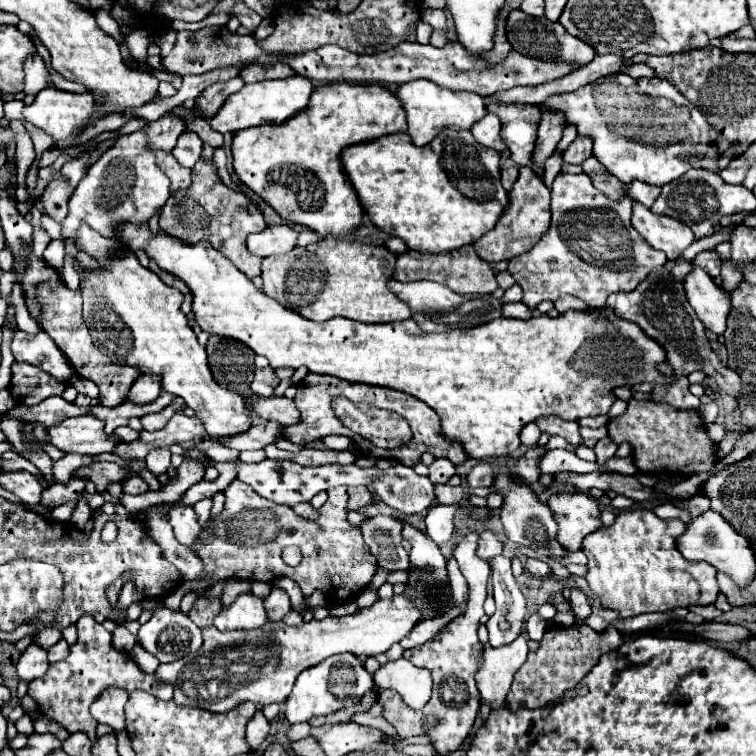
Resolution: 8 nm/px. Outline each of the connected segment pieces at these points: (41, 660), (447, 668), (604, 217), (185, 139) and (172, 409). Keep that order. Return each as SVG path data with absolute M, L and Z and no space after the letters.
M25 649L17 661L17 677L19 681L31 683L47 673L49 661L47 661L47 651L43 649Z
M463 539L455 547L455 553L453 553L463 577L469 583L469 605L467 605L465 615L457 617L455 621L447 625L441 641L433 641L433 643L429 641L425 645L407 649L403 653L405 659L409 659L411 663L419 663L419 665L425 663L425 667L433 673L431 701L421 711L413 711L405 705L401 695L393 689L383 689L377 695L377 701L383 705L383 717L397 729L397 735L401 739L413 737L413 735L429 735L439 755L457 751L457 747L469 735L473 721L479 713L479 691L475 685L475 673L479 671L479 665L483 661L483 647L477 639L477 627L479 627L479 619L483 617L483 601L487 595L485 591L487 591L487 579L489 579L491 569L489 565L485 565L485 561L475 557L475 547L477 547L475 541Z
M559 173L551 187L551 225L543 233L539 243L509 261L509 271L523 289L523 303L531 309L541 301L557 301L563 295L573 295L583 299L593 309L603 309L611 293L633 291L653 269L661 267L667 257L665 253L653 249L633 227L631 227L631 199L609 199L597 191L587 175L565 175Z
M183 131L171 153L179 161L179 165L191 169L195 161L201 157L201 145L201 139L193 131Z
M175 397L163 411L141 417L141 425L143 425L143 429L145 429L145 431L157 431L157 429L163 429L163 427L169 423L169 419L173 417L173 413L177 413L181 407L183 407L181 397Z

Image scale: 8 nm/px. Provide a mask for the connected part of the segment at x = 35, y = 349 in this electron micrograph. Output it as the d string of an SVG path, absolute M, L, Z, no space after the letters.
M15 327L11 339L11 351L15 361L37 365L59 381L69 381L73 375L73 367L69 365L69 361L63 357L53 339L43 331L37 335L29 335Z

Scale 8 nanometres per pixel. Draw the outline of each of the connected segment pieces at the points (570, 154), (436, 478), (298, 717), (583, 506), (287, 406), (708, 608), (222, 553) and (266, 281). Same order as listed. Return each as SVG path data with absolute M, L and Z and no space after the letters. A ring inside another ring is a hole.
M577 137L563 153L563 161L573 165L581 165L587 157L591 157L591 143L585 137Z
M435 459L429 465L429 479L433 485L447 483L455 475L455 465L449 459Z
M347 653L347 665L339 663L337 657L329 657L313 669L305 669L305 673L297 677L293 691L285 701L285 717L289 723L303 723L311 717L331 715L349 703L359 703L361 697L373 687L373 675L363 667L363 663L353 653Z
M587 493L551 495L549 509L559 523L559 541L569 551L577 551L581 541L601 527L599 503Z
M251 395L251 409L257 417L261 419L275 419L281 425L291 425L299 421L299 413L297 407L291 399L287 397L259 397L259 395Z
M691 605L691 607L689 607L689 611L693 611L693 613L701 615L705 621L713 621L715 617L719 617L719 615L721 615L721 611L719 611L719 609L715 609L713 605L705 605L705 607L699 607L699 605Z
M233 479L231 487L225 491L225 507L217 521L209 521L205 533L191 547L205 561L205 573L213 573L209 585L221 579L243 579L243 581L275 581L279 577L293 579L305 597L313 591L321 591L329 603L347 601L355 597L373 577L377 569L377 559L365 547L359 527L353 527L345 517L347 511L359 511L369 505L371 495L365 487L333 487L327 491L329 499L319 509L317 521L301 519L293 509L265 501L249 485L239 479ZM285 545L297 545L303 553L303 559L297 567L287 567L281 559Z
M321 239L307 247L295 247L285 255L263 259L263 291L281 305L297 311L311 321L347 317L361 323L391 323L409 319L413 313L387 287L395 265L395 253L387 247L365 245L359 241Z

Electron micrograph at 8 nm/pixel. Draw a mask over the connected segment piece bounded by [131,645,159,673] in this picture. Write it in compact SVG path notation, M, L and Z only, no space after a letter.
M135 645L135 647L133 647L131 657L135 659L135 663L137 663L139 667L143 667L145 673L153 673L153 671L157 669L157 665L159 665L159 661L157 661L151 653L145 653L145 649L141 649L141 645Z

